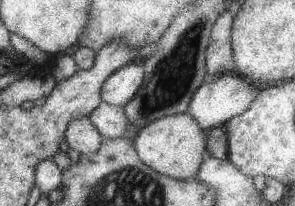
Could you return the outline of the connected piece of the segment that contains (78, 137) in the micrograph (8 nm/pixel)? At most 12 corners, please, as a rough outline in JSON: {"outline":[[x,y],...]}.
{"outline":[[88,115],[68,124],[69,148],[96,152],[104,139]]}

